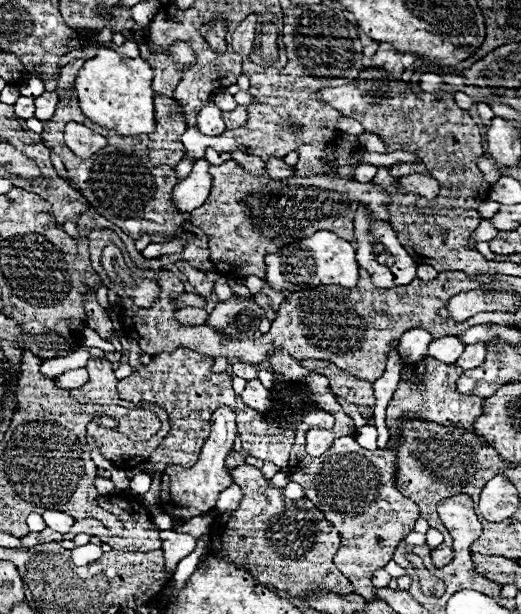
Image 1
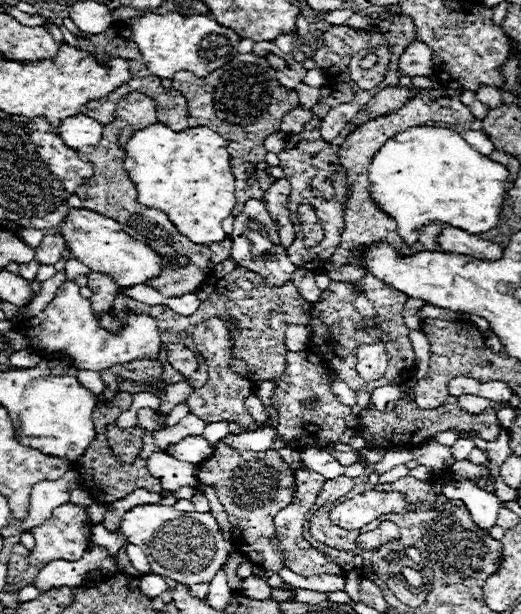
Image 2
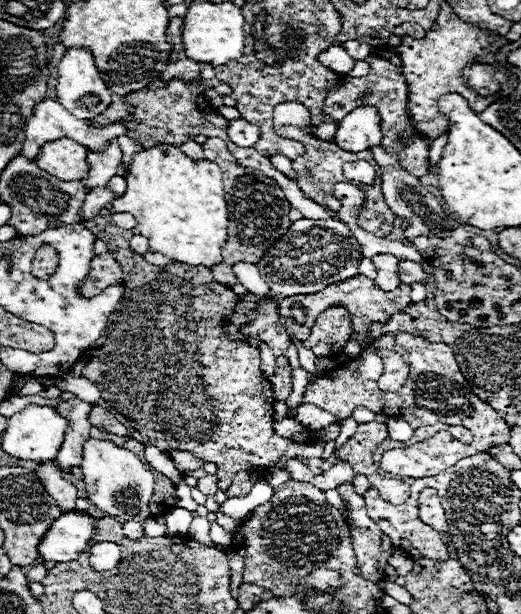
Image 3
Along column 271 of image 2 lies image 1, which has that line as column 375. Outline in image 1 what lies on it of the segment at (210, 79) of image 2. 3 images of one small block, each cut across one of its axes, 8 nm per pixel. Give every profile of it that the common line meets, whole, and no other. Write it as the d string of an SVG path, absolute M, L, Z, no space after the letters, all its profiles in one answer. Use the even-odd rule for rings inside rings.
M368 66L354 82L338 88L322 88L316 96L340 114L358 120L366 132L378 134L386 144L386 152L408 150L418 158L426 158L428 166L476 164L472 160L482 154L482 138L476 122L466 110L456 106L450 92L420 92L420 96L416 96L410 84L388 76L382 68Z

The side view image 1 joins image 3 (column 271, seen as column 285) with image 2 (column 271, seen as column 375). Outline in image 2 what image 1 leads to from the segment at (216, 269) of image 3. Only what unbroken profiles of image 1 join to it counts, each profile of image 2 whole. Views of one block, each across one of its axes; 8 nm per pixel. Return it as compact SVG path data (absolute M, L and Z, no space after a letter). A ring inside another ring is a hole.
M282 178L276 180L264 194L264 202L272 206L288 206L288 196L290 196L290 184Z

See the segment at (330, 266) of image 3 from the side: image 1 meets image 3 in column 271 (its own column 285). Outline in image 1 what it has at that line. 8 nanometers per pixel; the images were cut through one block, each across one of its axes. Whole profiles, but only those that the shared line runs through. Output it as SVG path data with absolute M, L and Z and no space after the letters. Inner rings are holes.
M318 230L310 238L302 238L278 254L266 256L266 280L272 290L278 292L298 292L306 288L314 288L320 284L338 284L344 288L352 288L358 282L358 262L352 244L334 232Z

